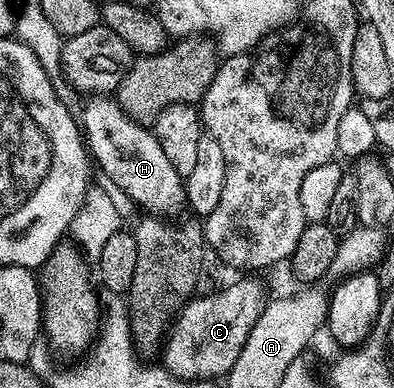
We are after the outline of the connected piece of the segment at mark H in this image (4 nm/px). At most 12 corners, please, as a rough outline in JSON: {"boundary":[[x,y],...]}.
{"boundary":[[111,96],[81,106],[94,165],[147,212],[185,202],[158,134]]}

